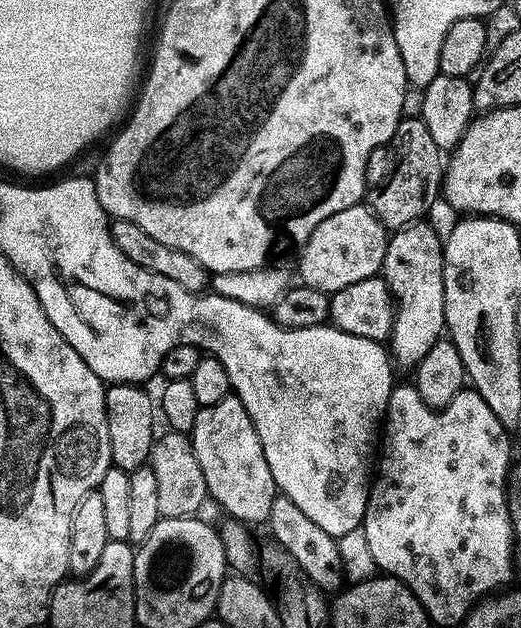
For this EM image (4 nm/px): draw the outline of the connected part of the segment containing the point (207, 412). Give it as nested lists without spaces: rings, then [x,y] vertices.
[[[225,396],[212,405],[201,405],[190,437],[213,499],[216,497],[238,520],[271,515],[272,501],[278,496],[276,482],[266,464],[258,432],[239,398]]]

